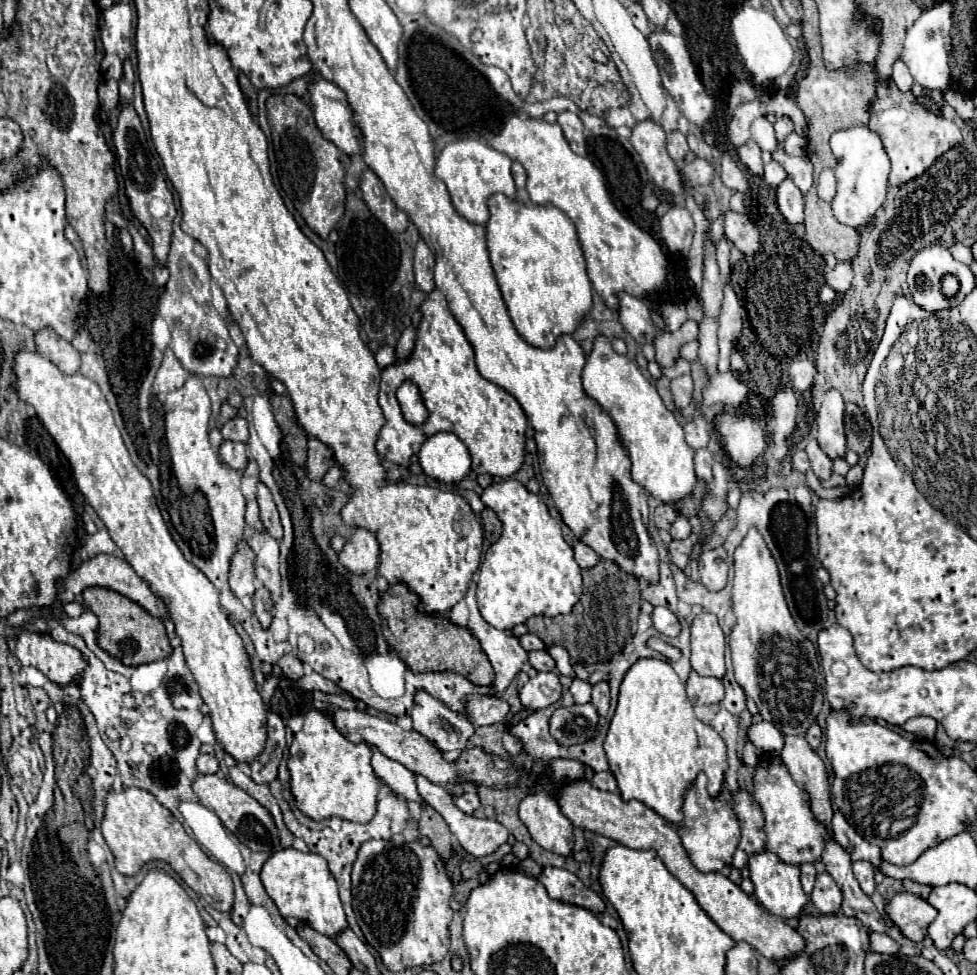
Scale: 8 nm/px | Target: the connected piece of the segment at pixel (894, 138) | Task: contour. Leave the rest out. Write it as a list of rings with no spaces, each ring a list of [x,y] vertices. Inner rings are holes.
[[[893,80],[881,82],[877,88],[877,100],[871,106],[869,128],[879,134],[885,152],[891,158],[891,174],[889,184],[901,186],[903,182],[913,180],[923,174],[943,152],[951,146],[961,144],[961,130],[953,120],[945,120],[943,116],[935,116],[921,108],[911,92],[899,92]]]

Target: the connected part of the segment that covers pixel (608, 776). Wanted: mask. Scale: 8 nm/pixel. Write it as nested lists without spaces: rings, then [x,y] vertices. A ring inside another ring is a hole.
[[[595,772],[595,776],[591,778],[591,784],[599,790],[607,790],[607,792],[617,792],[617,780],[613,776],[613,772]]]

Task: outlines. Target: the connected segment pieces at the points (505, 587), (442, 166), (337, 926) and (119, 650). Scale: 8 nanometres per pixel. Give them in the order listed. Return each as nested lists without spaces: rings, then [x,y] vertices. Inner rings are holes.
[[[517,480],[493,482],[483,490],[481,500],[503,524],[499,540],[491,544],[479,568],[477,602],[481,616],[497,630],[507,630],[539,614],[559,616],[571,612],[583,592],[581,568],[545,502]]]
[[[457,138],[443,146],[435,156],[435,174],[445,182],[453,208],[473,224],[485,224],[489,220],[487,196],[501,192],[509,198],[515,198],[515,184],[511,176],[511,158],[481,140]]]
[[[281,848],[271,852],[271,856],[263,862],[259,876],[265,892],[275,902],[289,926],[295,928],[299,924],[307,924],[329,938],[347,926],[345,912],[337,894],[337,882],[331,876],[323,856],[295,848]]]
[[[87,588],[83,592],[83,606],[99,618],[97,644],[117,662],[125,666],[139,666],[165,660],[171,654],[171,644],[165,634],[163,622],[159,618],[153,618],[149,612],[145,612],[139,604],[131,602],[129,598],[107,588]]]

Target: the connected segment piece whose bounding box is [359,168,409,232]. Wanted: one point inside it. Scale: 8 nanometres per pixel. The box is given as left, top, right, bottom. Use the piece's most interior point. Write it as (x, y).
(373, 192)

